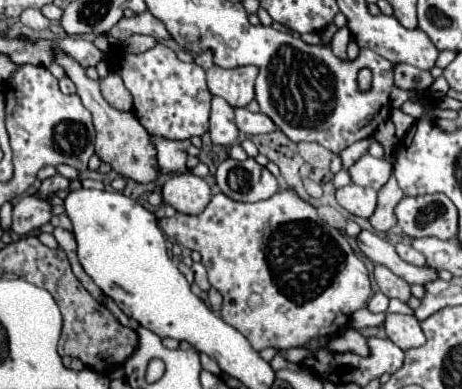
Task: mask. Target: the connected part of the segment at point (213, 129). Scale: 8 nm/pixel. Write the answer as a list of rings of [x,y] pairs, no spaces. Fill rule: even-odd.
[[[213,97],[209,133],[211,133],[211,141],[223,147],[235,143],[235,139],[239,137],[235,117],[233,117],[233,107],[221,97]]]

